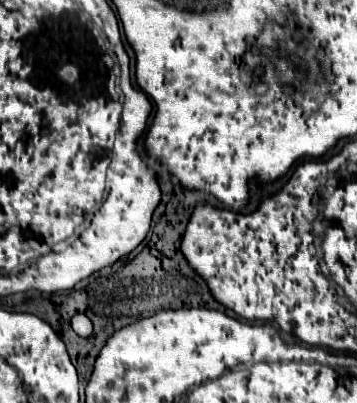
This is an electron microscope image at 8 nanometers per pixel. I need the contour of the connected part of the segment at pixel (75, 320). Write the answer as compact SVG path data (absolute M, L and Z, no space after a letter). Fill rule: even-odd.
M75 314L75 316L71 318L71 326L73 326L73 330L75 330L79 336L89 336L89 334L93 332L93 324L91 324L91 320L89 320L85 314Z

